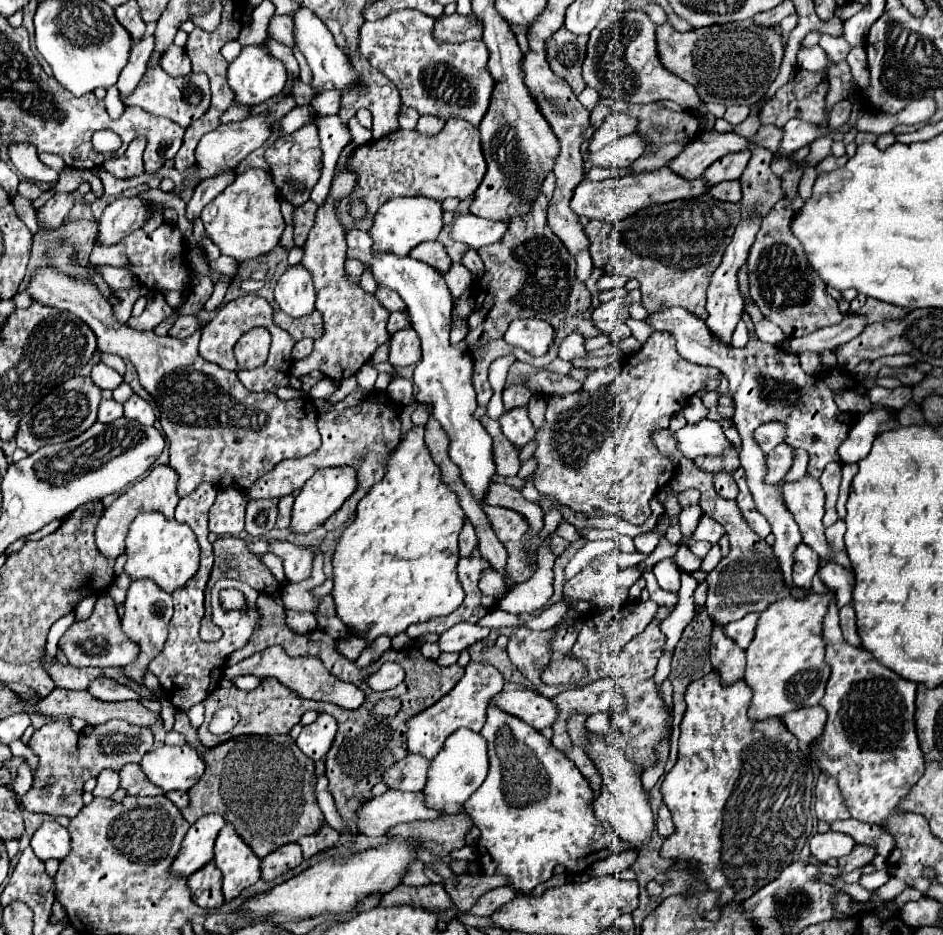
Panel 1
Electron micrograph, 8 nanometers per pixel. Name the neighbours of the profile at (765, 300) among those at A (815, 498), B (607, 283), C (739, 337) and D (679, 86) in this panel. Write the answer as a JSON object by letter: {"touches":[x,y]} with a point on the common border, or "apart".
{"A":"apart","B":"apart","C":"apart","D":"apart"}

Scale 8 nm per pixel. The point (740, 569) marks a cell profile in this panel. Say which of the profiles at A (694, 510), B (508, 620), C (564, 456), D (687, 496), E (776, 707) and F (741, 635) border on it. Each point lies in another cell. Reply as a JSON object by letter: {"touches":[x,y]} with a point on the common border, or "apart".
{"A":{"touches":[701,508]},"B":"apart","C":{"touches":[667,458]},"D":{"touches":[693,488]},"E":{"touches":[767,607]},"F":{"touches":[741,618]}}

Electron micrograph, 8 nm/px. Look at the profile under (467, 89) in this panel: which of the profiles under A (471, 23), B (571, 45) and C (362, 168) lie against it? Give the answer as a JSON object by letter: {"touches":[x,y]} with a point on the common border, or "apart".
{"A":{"touches":[447,41]},"B":"apart","C":{"touches":[463,120]}}

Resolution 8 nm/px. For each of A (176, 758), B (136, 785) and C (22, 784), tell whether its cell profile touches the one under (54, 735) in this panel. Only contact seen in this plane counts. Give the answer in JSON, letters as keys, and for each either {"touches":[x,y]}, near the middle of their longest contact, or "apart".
{"A":{"touches":[144,754]},"B":{"touches":[126,764]},"C":{"touches":[31,785]}}

